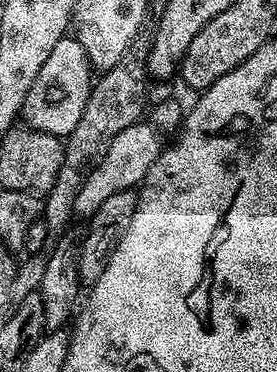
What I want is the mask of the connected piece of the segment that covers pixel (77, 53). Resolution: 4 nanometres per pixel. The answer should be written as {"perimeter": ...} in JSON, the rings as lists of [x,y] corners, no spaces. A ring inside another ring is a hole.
{"perimeter":[[[67,35],[52,47],[52,55],[48,55],[48,63],[40,67],[40,75],[36,75],[36,83],[32,83],[28,95],[24,99],[20,117],[29,128],[51,133],[53,137],[63,139],[80,123],[80,115],[84,115],[84,103],[88,103],[92,84],[92,66],[84,47],[80,47],[77,37]]]}

